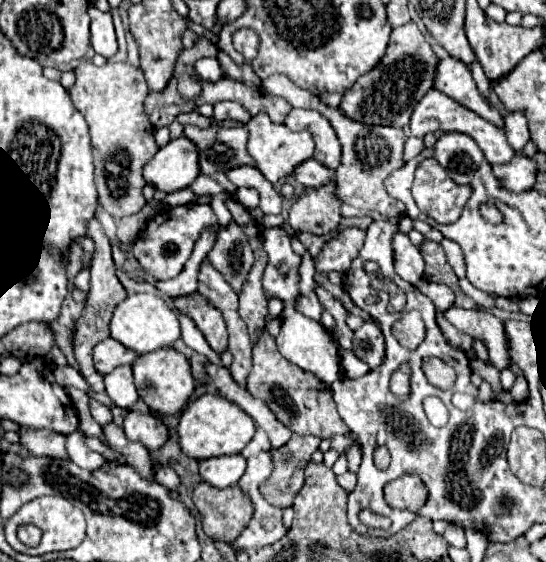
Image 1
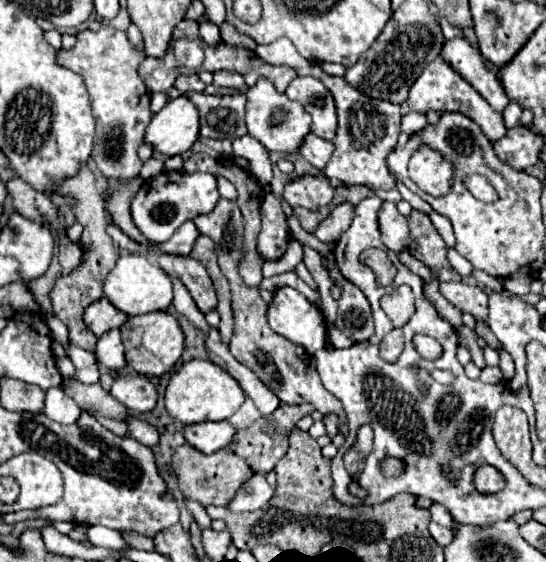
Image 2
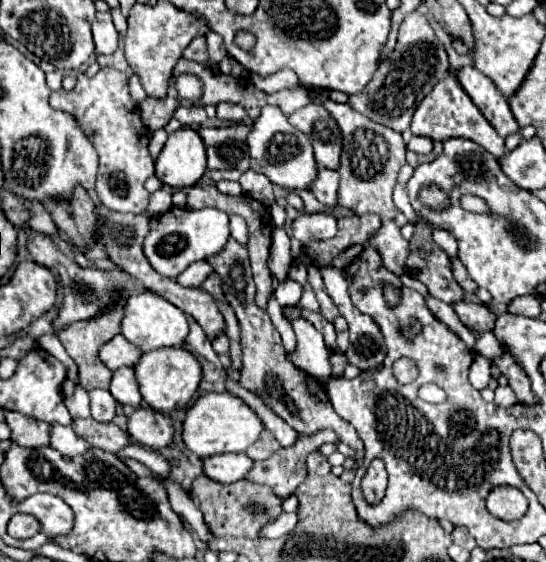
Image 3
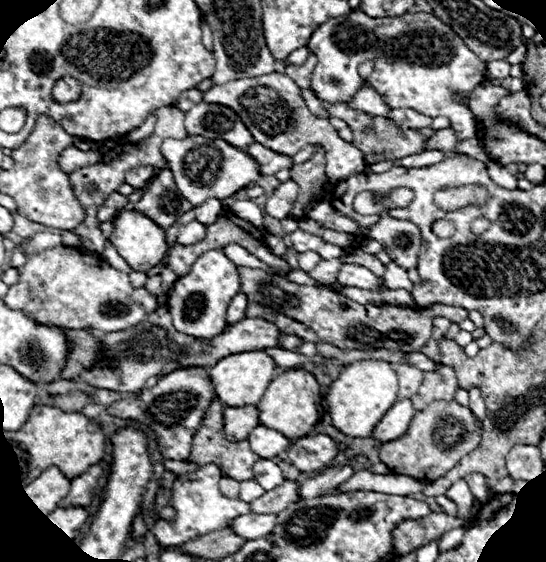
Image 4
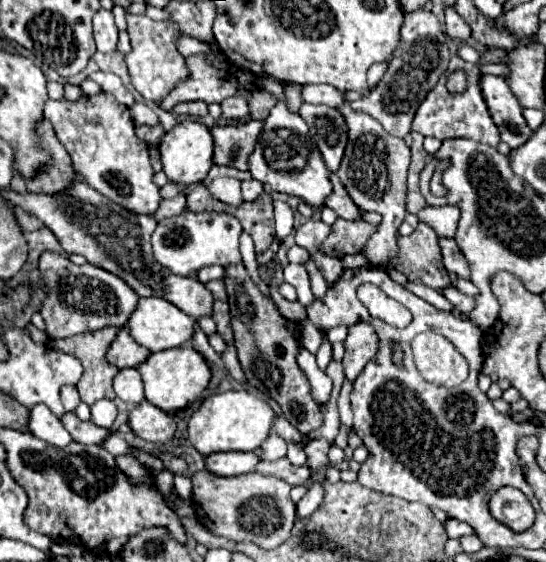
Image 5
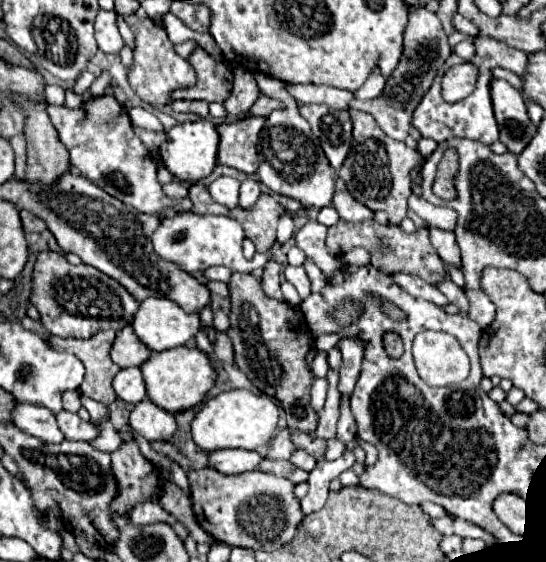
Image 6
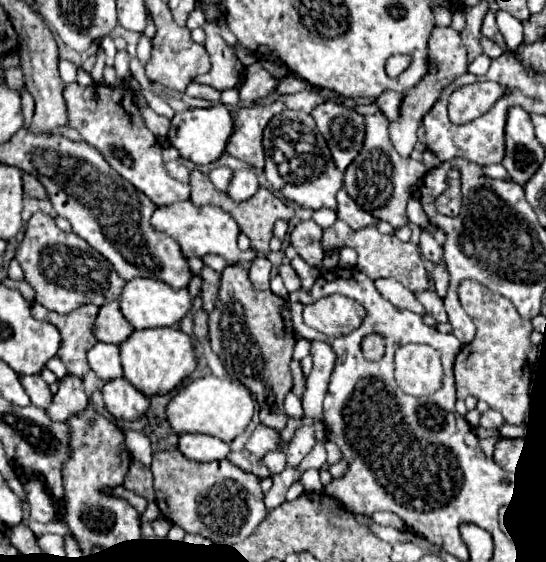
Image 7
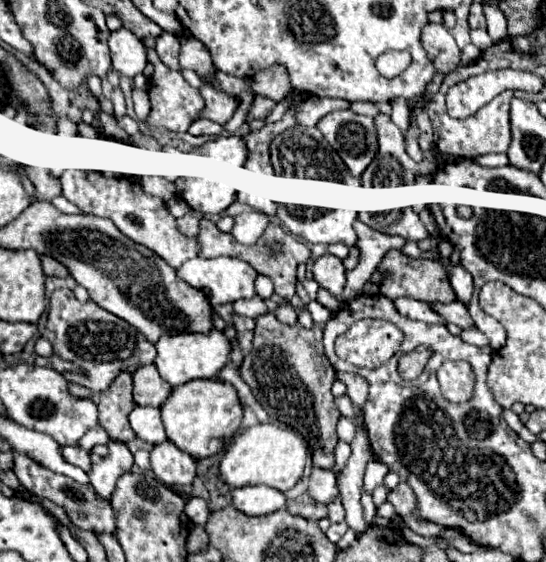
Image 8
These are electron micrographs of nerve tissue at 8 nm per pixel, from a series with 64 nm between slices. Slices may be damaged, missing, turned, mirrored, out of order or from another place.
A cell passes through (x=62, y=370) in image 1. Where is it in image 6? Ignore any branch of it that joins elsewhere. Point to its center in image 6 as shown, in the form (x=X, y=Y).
(x=99, y=412)

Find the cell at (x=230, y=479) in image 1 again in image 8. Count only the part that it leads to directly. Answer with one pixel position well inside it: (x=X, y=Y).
(x=261, y=500)

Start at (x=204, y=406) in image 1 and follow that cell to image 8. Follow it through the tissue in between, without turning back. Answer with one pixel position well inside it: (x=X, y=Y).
(x=265, y=455)

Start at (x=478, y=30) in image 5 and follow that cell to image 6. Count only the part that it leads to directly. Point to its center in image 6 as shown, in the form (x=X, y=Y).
(x=527, y=36)

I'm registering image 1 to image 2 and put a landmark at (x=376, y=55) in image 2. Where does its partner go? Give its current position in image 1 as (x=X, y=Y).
(x=377, y=82)

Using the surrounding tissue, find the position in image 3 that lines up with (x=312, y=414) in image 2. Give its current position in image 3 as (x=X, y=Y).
(x=327, y=443)

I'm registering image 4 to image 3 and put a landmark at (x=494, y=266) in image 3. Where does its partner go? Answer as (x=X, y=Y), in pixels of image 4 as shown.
(x=432, y=92)

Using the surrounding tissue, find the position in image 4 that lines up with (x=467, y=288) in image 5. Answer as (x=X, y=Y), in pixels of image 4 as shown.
(x=430, y=127)

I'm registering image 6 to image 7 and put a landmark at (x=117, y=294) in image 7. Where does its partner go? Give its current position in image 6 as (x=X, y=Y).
(x=132, y=318)

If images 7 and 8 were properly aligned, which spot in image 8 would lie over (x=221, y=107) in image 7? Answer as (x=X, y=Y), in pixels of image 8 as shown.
(x=224, y=137)

